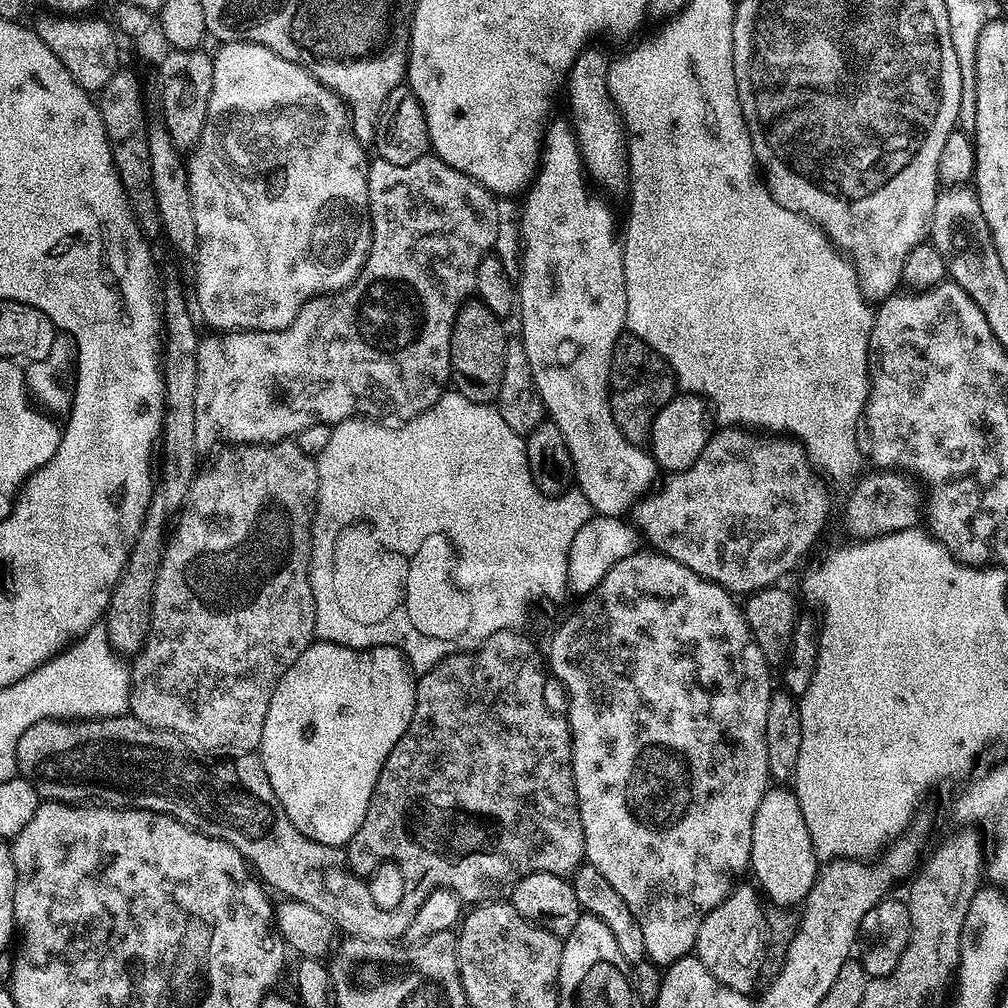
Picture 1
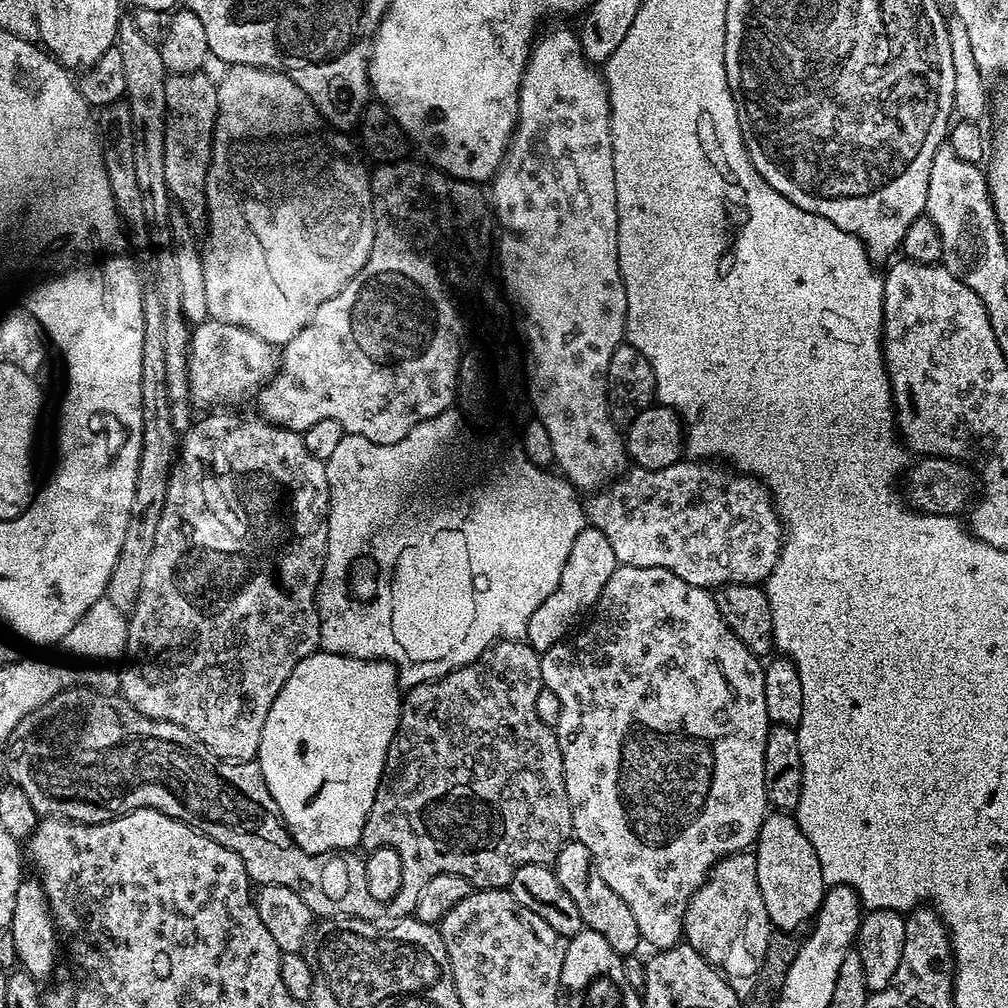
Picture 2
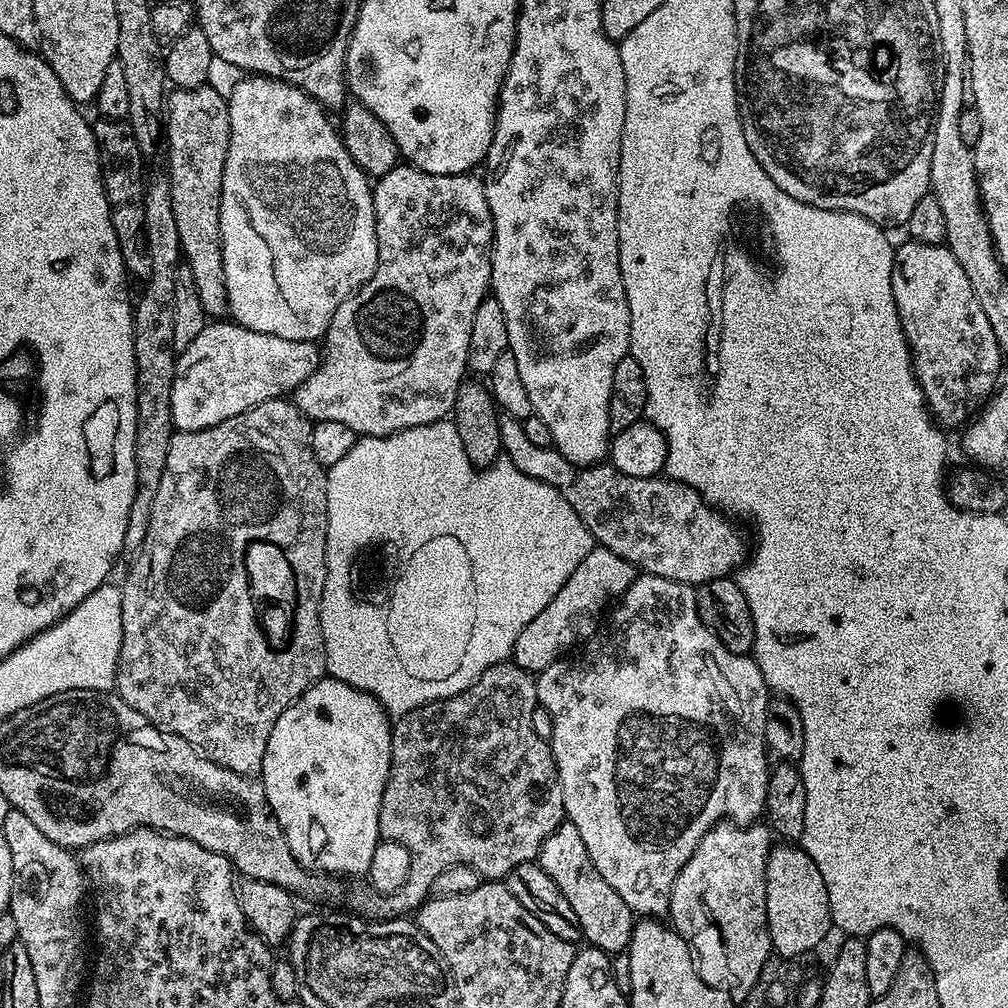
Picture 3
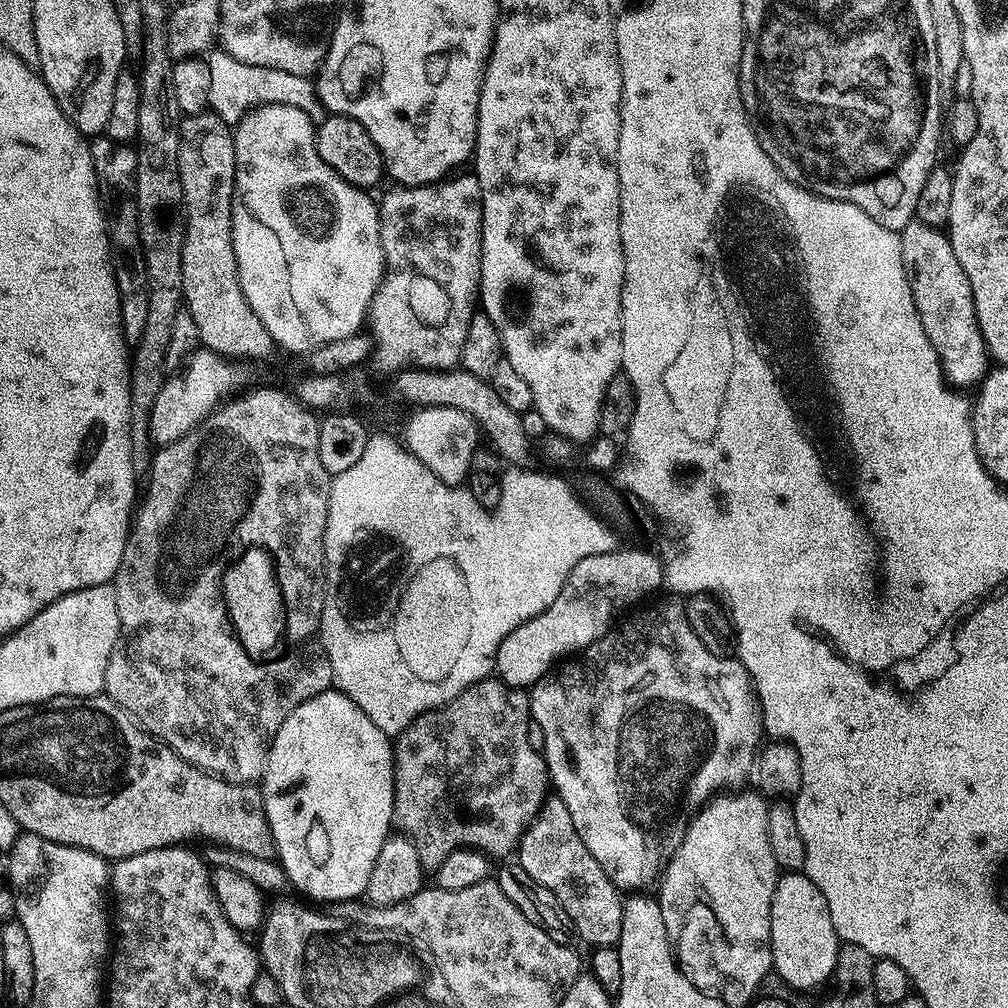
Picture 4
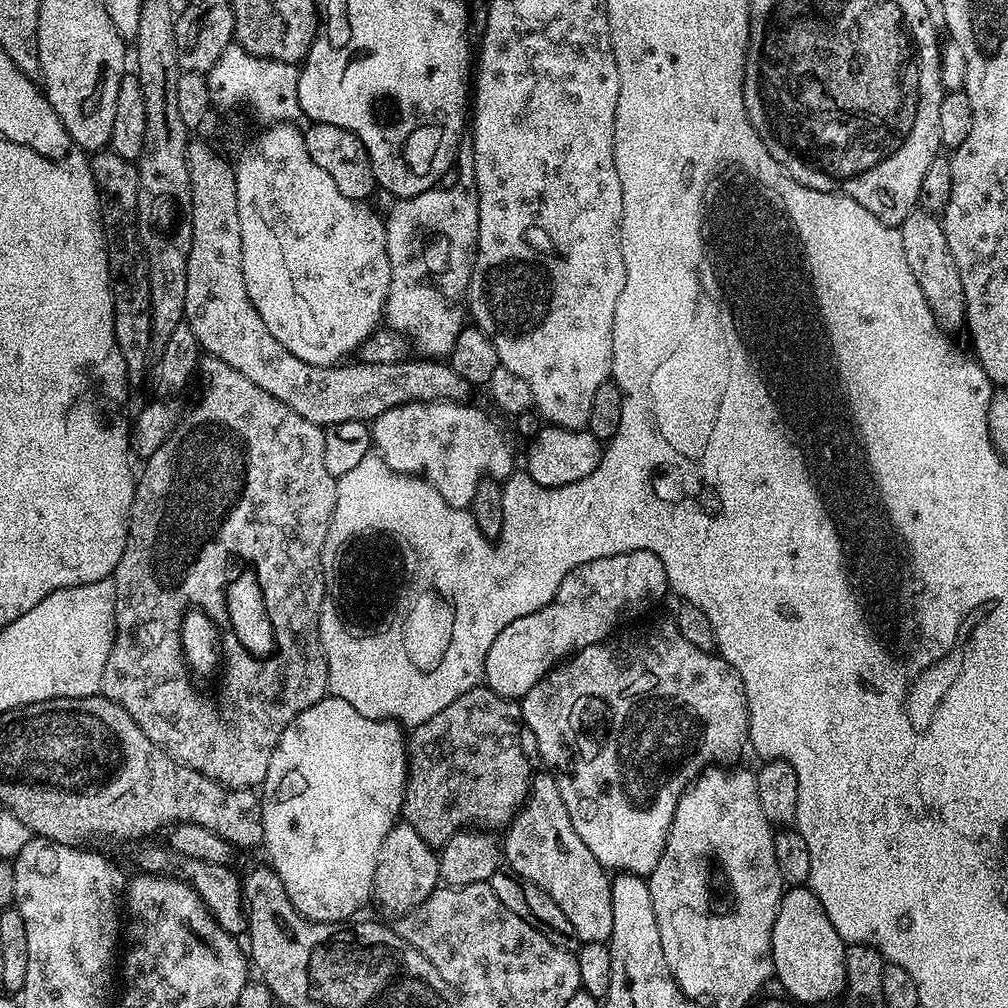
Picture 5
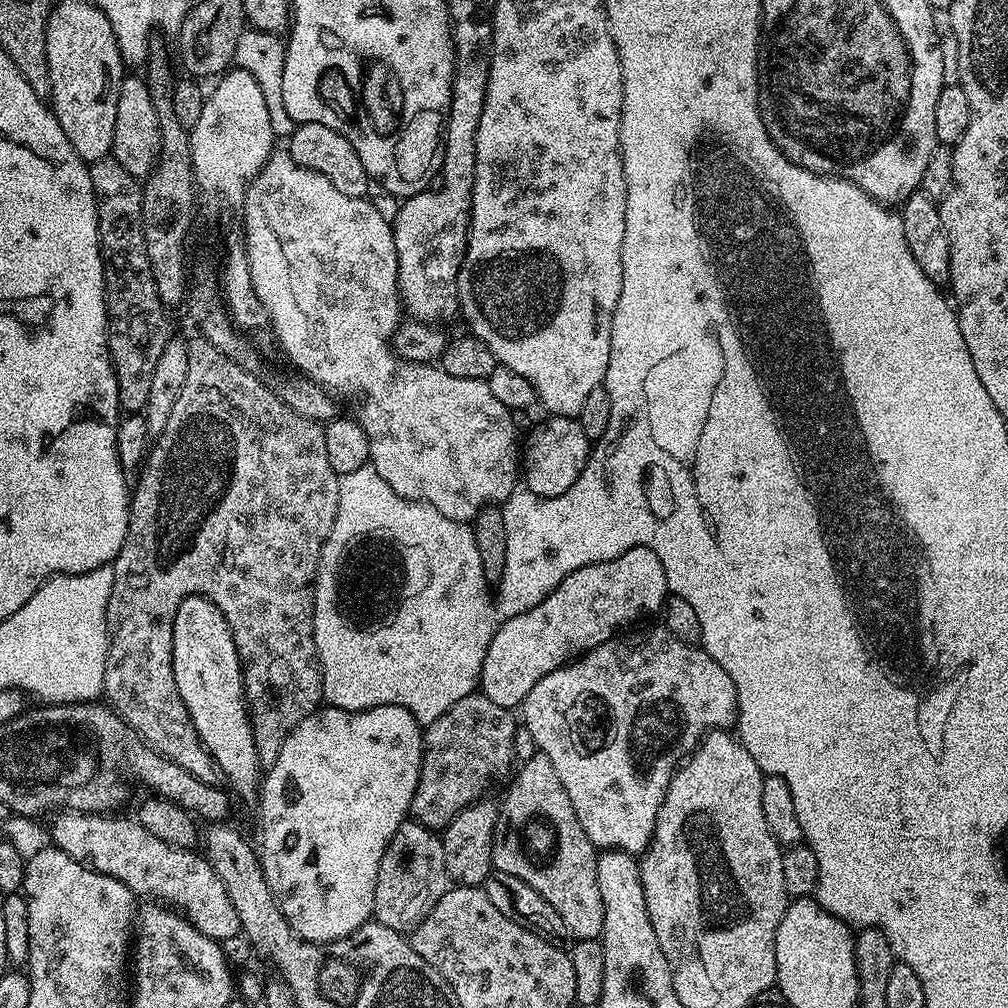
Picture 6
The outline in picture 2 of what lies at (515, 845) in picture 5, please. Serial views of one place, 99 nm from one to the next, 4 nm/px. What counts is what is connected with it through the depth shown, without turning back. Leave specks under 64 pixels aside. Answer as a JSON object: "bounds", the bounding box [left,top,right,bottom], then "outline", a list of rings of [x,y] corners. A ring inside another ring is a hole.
{"bounds":[554,838,642,957],"outline":[[[575,838],[569,840],[568,844],[562,848],[558,854],[554,865],[554,871],[558,882],[562,882],[562,890],[570,894],[574,906],[578,906],[578,914],[582,914],[584,928],[594,930],[614,946],[614,950],[622,957],[631,956],[637,951],[636,947],[641,947],[642,941],[638,934],[638,926],[634,919],[634,913],[630,906],[606,886],[606,881],[602,874],[598,874],[598,866],[594,862],[594,854],[582,846],[582,842]]]}

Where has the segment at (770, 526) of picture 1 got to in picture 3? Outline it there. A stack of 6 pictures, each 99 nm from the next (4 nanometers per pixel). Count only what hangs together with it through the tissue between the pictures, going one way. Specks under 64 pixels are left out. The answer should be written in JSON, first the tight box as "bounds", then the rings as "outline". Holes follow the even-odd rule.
{"bounds":[500,416,750,586],"outline":[[[512,416],[500,417],[500,447],[503,455],[514,466],[518,466],[522,474],[554,486],[554,490],[558,490],[558,494],[562,494],[562,498],[566,498],[566,502],[574,506],[574,514],[578,514],[599,547],[613,551],[620,558],[626,558],[626,562],[633,564],[641,573],[699,586],[714,578],[731,577],[744,567],[750,555],[749,541],[748,544],[744,541],[743,534],[728,521],[731,519],[713,508],[699,492],[678,480],[660,476],[630,478],[630,474],[622,474],[622,470],[615,468],[611,462],[578,466],[562,458],[558,449],[551,446],[543,448],[530,442],[526,438],[523,423]]]}

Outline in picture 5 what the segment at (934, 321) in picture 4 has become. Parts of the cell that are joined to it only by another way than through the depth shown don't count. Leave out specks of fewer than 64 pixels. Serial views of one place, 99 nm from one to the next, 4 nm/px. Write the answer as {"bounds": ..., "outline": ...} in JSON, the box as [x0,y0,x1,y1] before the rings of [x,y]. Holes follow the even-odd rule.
{"bounds":[898,210,966,334],"outline":[[[914,210],[898,227],[906,266],[910,266],[910,274],[914,274],[914,282],[918,282],[922,298],[928,303],[937,324],[948,334],[959,328],[961,331],[966,324],[966,298],[954,254],[950,254],[950,246],[946,242],[943,223],[933,213]]]}

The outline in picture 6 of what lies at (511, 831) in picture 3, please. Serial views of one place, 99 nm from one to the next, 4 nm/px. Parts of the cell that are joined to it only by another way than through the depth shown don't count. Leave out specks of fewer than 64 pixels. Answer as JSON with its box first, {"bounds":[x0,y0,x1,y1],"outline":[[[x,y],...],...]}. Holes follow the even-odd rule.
{"bounds":[411,690,518,830],"outline":[[[477,690],[472,695],[462,698],[462,702],[454,702],[454,706],[450,706],[450,710],[442,714],[442,718],[438,718],[423,729],[424,757],[411,811],[416,823],[424,824],[433,830],[447,828],[448,823],[462,809],[475,804],[487,793],[484,791],[487,790],[491,780],[509,775],[508,767],[514,764],[512,747],[518,727],[517,717],[515,720],[512,715],[513,709],[498,706],[498,702],[490,702],[490,698],[486,698],[483,692]]]}

